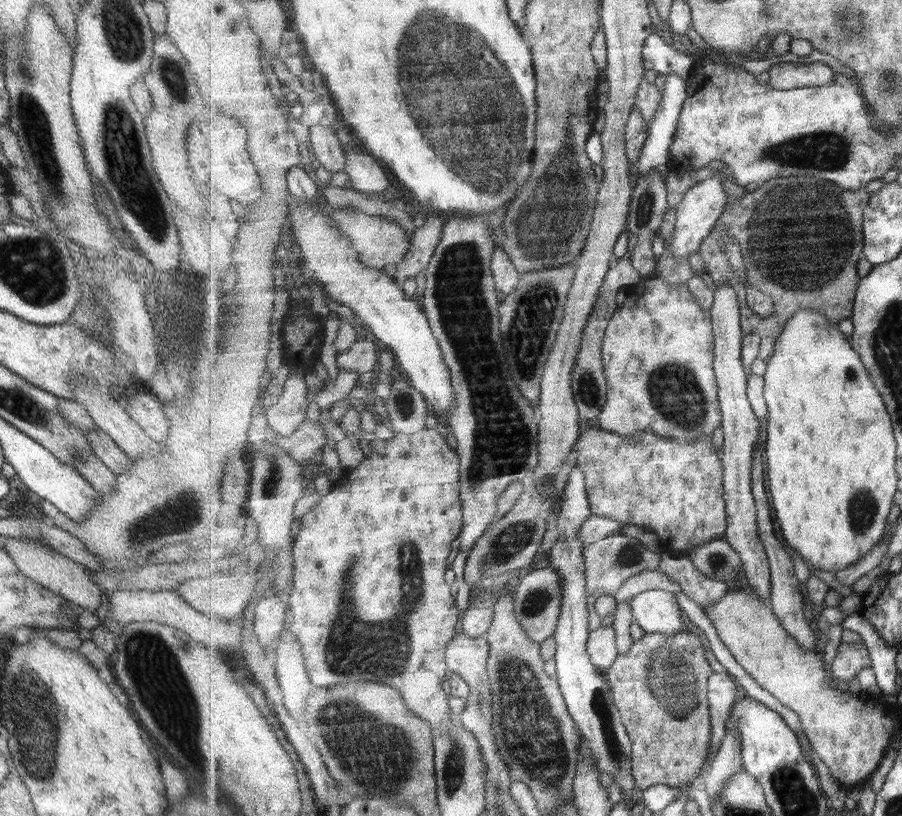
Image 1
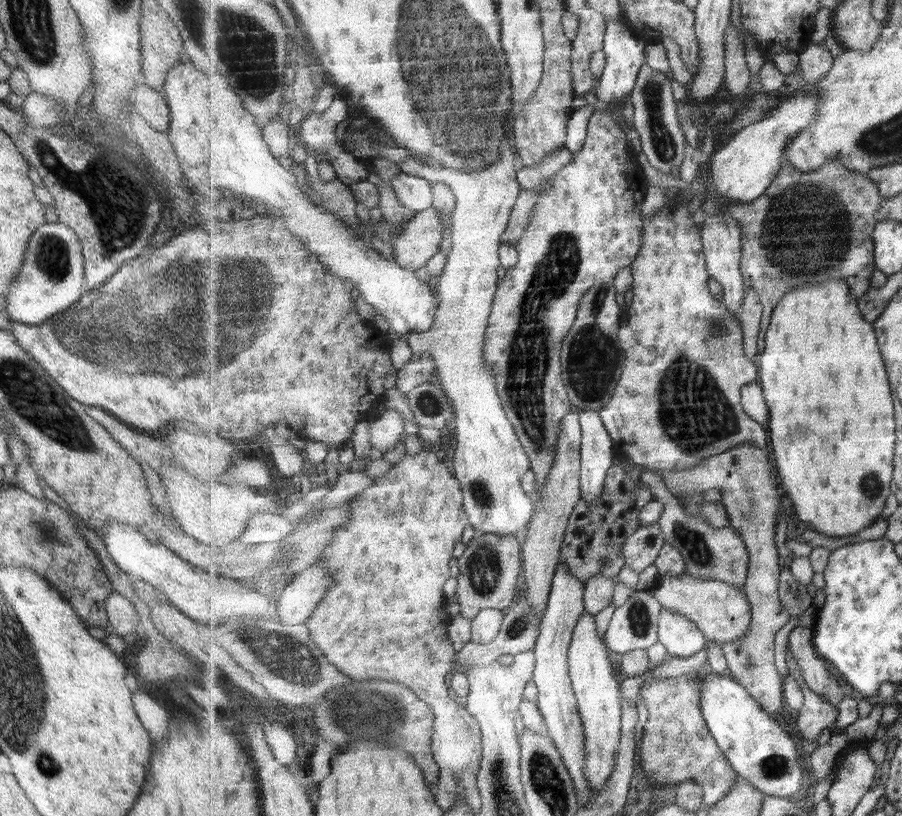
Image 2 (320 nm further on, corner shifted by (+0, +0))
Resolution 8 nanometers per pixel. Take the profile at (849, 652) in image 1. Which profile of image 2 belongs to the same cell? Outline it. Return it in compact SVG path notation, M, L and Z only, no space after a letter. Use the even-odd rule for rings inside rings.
M788 644L786 648L787 654L787 669L789 670L789 676L793 676L801 690L803 690L803 698L805 698L803 709L795 714L795 721L799 732L805 740L816 741L821 732L837 720L839 716L839 710L836 704L829 702L823 695L817 695L817 693L810 690L801 677L799 666L793 659L791 652L789 652Z

